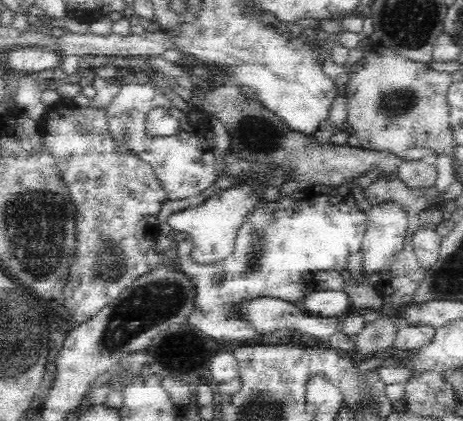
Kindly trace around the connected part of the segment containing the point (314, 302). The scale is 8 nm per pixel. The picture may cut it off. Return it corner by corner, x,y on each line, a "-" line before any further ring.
318,288
304,298
304,309
319,317
341,317
352,306
348,294
337,290

